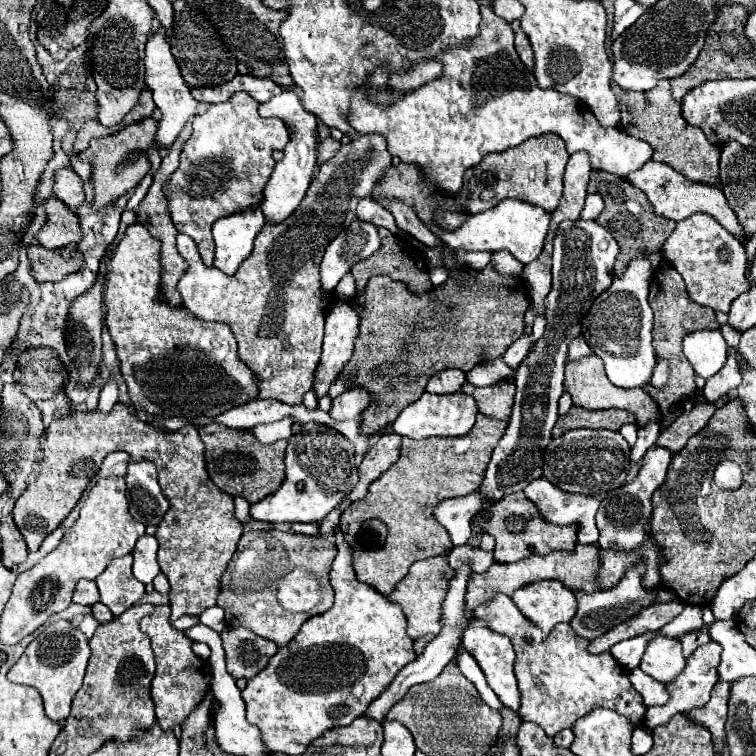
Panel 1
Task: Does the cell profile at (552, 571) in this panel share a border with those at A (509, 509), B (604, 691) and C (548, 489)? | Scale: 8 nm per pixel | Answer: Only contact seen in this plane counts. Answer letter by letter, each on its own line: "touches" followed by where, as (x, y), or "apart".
A: touches (538, 554)
B: touches (489, 599)
C: touches (587, 544)

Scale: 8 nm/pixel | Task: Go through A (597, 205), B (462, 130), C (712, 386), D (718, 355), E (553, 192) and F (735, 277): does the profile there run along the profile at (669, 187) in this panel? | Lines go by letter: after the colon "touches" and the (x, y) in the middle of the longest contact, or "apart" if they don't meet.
A: apart
B: touches (639, 168)
C: apart
D: apart
E: apart
F: touches (717, 221)

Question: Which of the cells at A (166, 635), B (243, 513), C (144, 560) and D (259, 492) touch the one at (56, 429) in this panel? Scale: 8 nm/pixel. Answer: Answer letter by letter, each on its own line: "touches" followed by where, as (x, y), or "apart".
A: touches (170, 612)
B: touches (234, 512)
C: touches (157, 553)
D: touches (207, 470)

